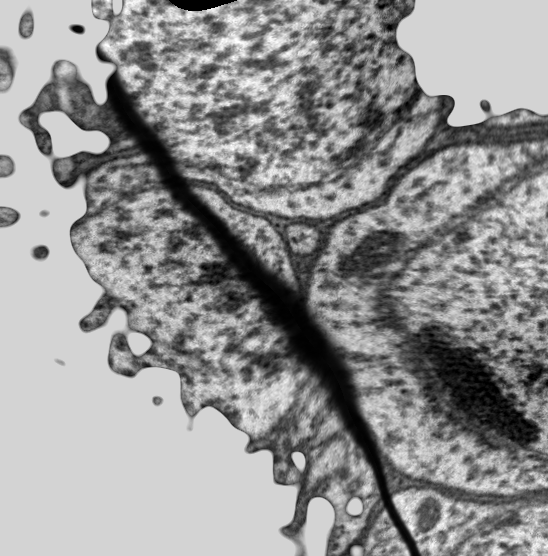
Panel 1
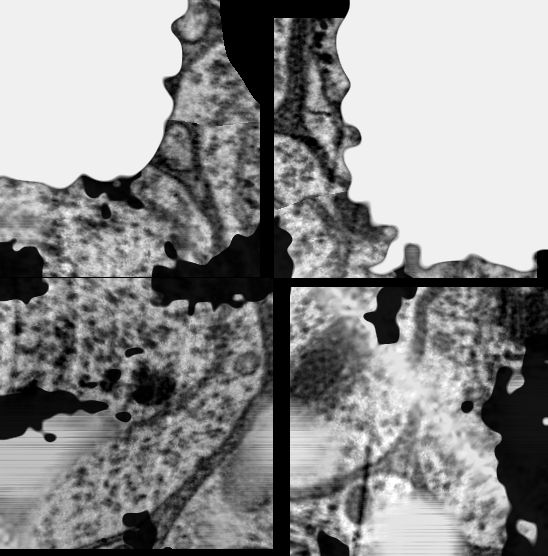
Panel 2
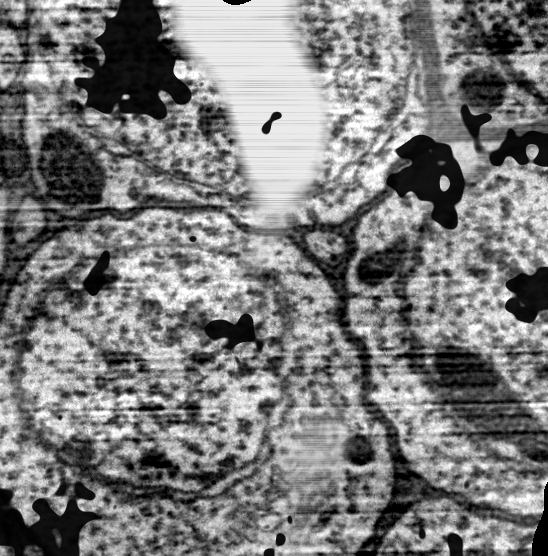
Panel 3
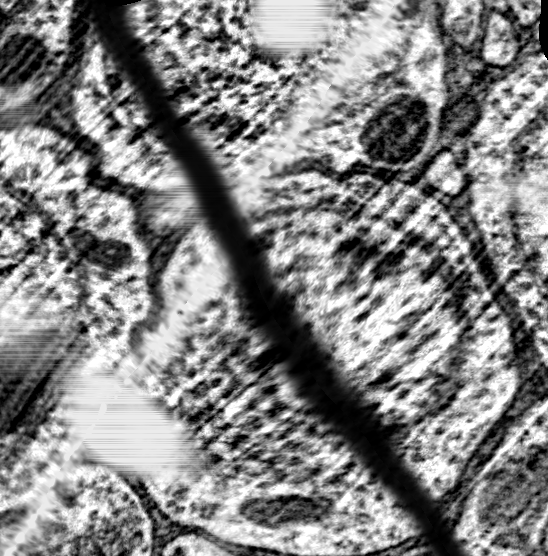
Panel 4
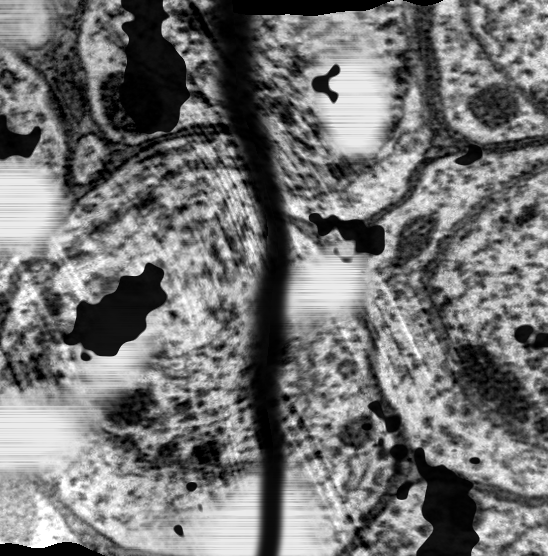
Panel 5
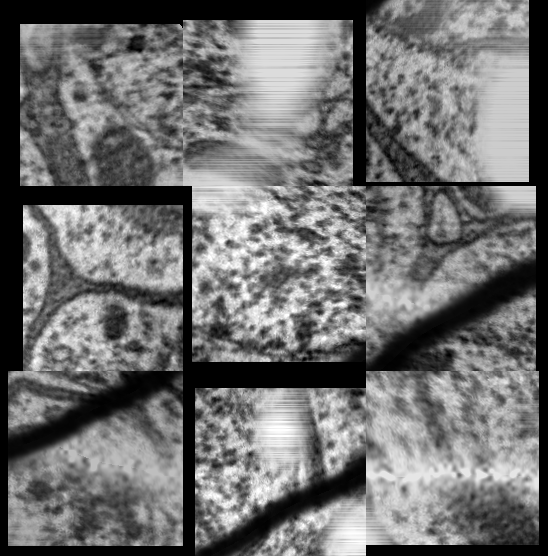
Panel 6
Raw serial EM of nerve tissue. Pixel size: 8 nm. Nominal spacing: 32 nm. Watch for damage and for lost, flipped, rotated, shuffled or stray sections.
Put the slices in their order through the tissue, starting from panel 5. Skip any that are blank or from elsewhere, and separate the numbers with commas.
5, 2, 1, 6, 4, 3

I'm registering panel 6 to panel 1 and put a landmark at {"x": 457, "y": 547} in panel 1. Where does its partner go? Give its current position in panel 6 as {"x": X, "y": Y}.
{"x": 161, "y": 358}

